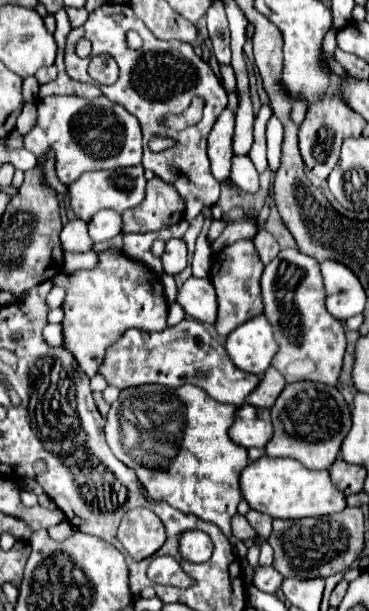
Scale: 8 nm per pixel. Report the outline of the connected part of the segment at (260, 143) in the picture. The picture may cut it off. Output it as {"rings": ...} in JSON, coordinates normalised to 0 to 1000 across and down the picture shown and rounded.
{"rings":[[[710,173],[705,183],[694,187],[694,200],[688,200],[688,236],[683,236],[672,255],[688,265],[699,282],[715,282],[726,272],[726,265],[721,265],[721,203],[726,203],[732,190],[737,190],[737,177]]]}

